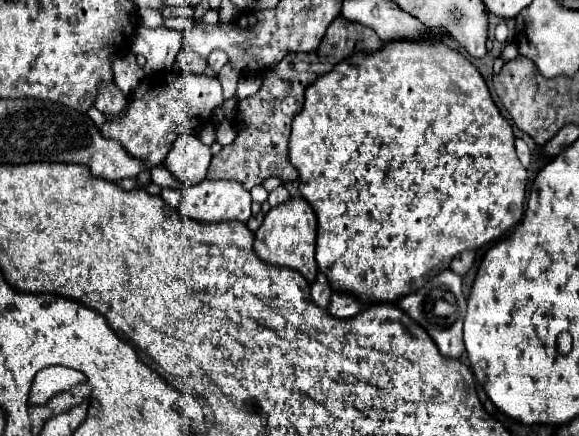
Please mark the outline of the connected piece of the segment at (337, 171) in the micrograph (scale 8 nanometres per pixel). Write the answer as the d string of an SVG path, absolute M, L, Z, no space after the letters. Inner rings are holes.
M441 30L437 32L441 34L439 40L429 38L425 42L391 42L375 54L357 54L357 64L353 60L339 62L331 72L323 74L313 86L307 88L303 110L293 118L289 160L299 170L299 192L311 204L317 216L317 266L327 276L333 292L349 292L365 304L381 300L397 302L405 294L413 294L413 290L419 290L433 274L447 270L457 254L465 250L477 250L503 238L523 218L527 170L521 166L515 154L513 130L491 100L489 88L479 70L457 50L449 50L451 38Z

